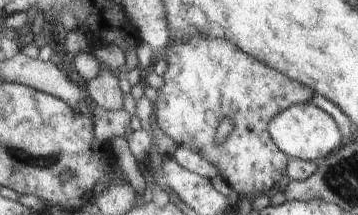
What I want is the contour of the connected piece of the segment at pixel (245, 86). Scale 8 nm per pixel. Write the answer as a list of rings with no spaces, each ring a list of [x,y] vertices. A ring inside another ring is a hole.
[[[195,39],[173,40],[171,51],[167,53],[167,71],[162,75],[165,79],[165,87],[158,90],[157,103],[153,105],[153,120],[160,129],[163,129],[177,146],[189,149],[201,157],[205,157],[209,163],[213,163],[225,177],[236,197],[253,196],[253,193],[265,193],[269,191],[286,171],[290,157],[281,152],[269,135],[267,125],[269,121],[287,109],[291,105],[307,104],[314,98],[315,93],[311,87],[290,79],[273,67],[255,61],[245,51],[233,47],[227,39]],[[229,117],[233,121],[233,129],[227,135],[223,143],[215,141],[216,129],[222,119]]]

